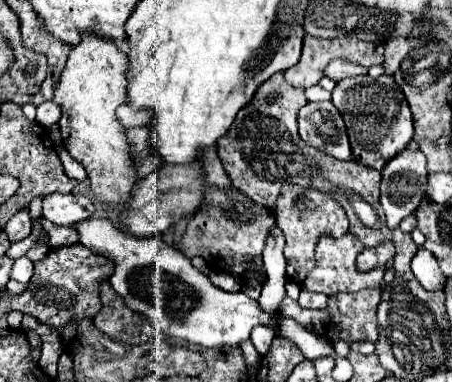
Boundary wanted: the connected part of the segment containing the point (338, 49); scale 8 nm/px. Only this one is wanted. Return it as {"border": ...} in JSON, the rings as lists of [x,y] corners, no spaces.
{"border":[[[306,35],[306,37],[304,37],[302,57],[300,57],[300,61],[298,61],[294,67],[290,67],[290,69],[284,71],[284,79],[286,79],[286,83],[292,85],[292,87],[300,87],[300,89],[312,87],[312,85],[316,85],[316,83],[322,79],[322,71],[324,71],[324,67],[326,67],[332,59],[346,59],[346,61],[350,61],[350,63],[358,63],[358,65],[364,65],[364,67],[372,67],[372,65],[380,65],[380,63],[382,63],[382,55],[376,55],[376,47],[374,47],[372,43],[360,41],[360,39],[354,37],[354,35],[340,37],[340,39],[318,39],[318,37]]]}

